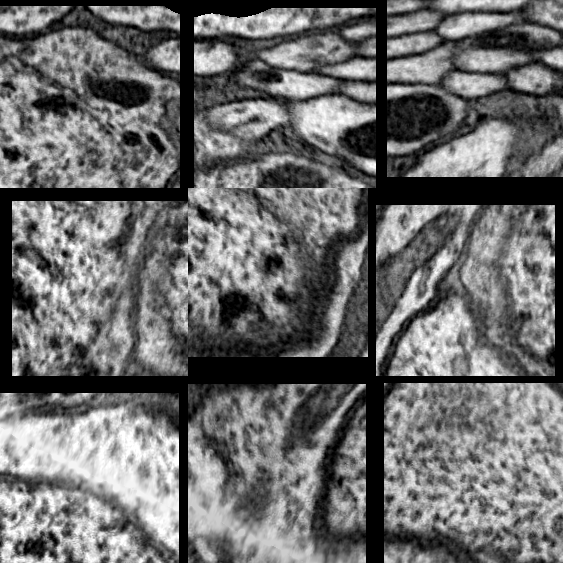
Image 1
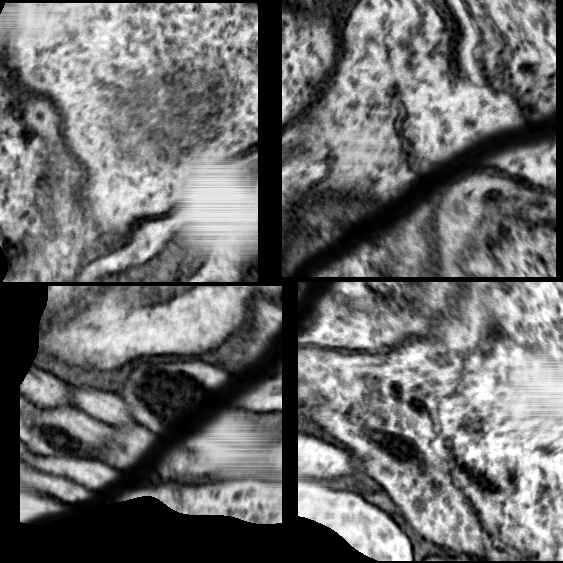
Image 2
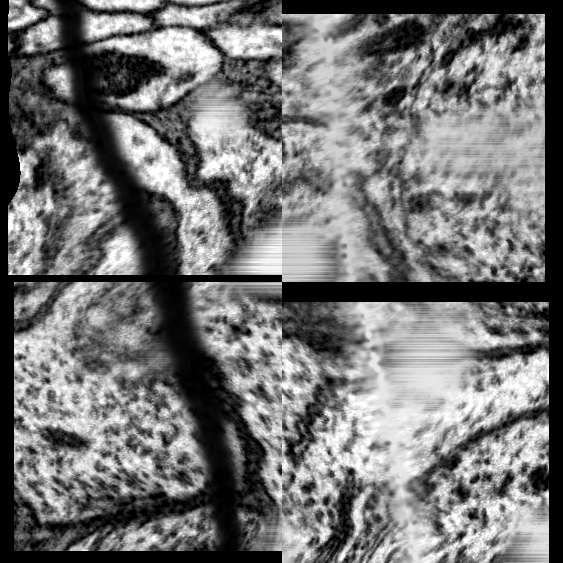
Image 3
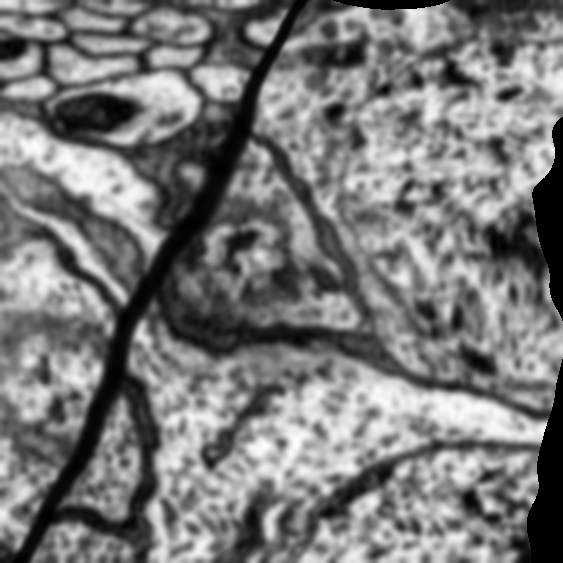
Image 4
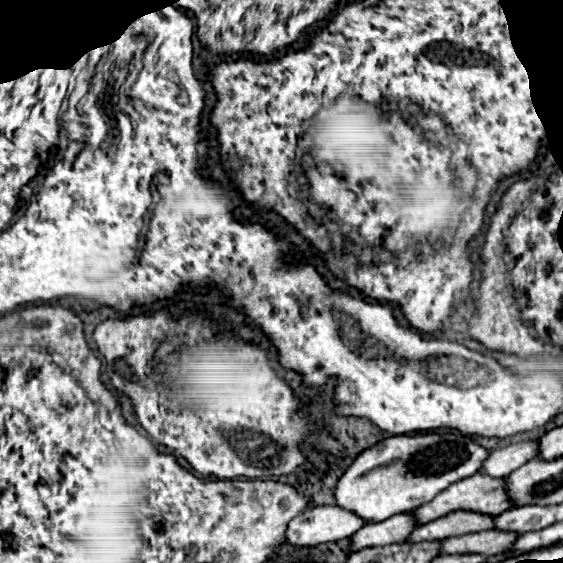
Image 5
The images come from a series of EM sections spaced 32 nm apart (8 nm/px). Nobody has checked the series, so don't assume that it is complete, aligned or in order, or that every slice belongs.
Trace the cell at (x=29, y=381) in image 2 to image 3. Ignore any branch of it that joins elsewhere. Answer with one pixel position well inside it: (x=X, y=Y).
(x=52, y=33)

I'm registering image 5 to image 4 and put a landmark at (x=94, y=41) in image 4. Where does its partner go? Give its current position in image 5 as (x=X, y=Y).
(x=459, y=527)

